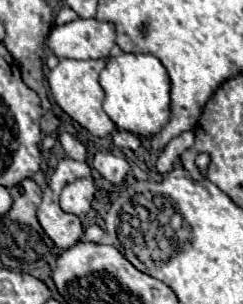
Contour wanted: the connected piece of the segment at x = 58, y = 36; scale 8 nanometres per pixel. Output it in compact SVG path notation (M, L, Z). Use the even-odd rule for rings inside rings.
M75 19L65 25L55 25L47 37L49 51L59 59L107 59L115 45L115 29L111 23L99 23L97 19Z

